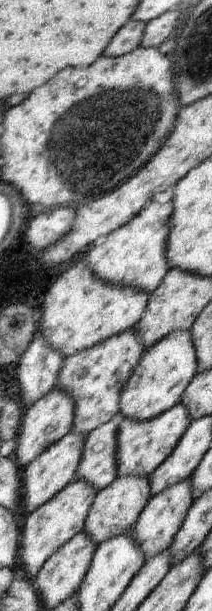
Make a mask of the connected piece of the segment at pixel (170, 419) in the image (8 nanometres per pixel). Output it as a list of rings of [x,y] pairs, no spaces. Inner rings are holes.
[[[181,402],[148,421],[134,421],[122,418],[119,422],[116,442],[116,476],[149,477],[173,452],[190,422],[187,409]]]

